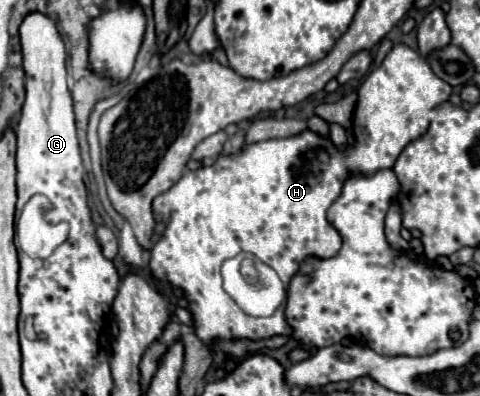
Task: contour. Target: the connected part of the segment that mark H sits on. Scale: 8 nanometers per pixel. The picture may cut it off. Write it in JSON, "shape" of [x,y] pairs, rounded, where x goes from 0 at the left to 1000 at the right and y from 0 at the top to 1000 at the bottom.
{"shape":[[[827,111],[827,116],[819,116],[819,131],[810,131],[810,136],[802,141],[802,152],[794,157],[794,167],[767,187],[746,222],[744,237],[744,260],[735,285],[735,295],[740,295],[735,298],[735,336],[740,336],[738,341],[742,348],[735,364],[727,364],[719,369],[719,374],[702,374],[702,369],[694,369],[694,359],[690,359],[685,348],[665,343],[665,338],[652,333],[652,328],[631,328],[627,338],[615,338],[615,343],[602,343],[602,348],[569,348],[569,354],[523,359],[523,364],[515,364],[510,374],[502,374],[494,389],[456,389],[452,404],[448,404],[448,414],[440,414],[440,419],[419,419],[419,424],[410,424],[410,429],[402,429],[402,434],[385,434],[385,439],[373,449],[369,465],[360,465],[348,485],[331,490],[331,495],[319,505],[323,556],[327,556],[327,561],[344,561],[348,571],[344,571],[344,586],[335,591],[331,611],[319,616],[319,626],[315,626],[315,662],[310,662],[315,692],[319,692],[331,712],[352,712],[356,722],[369,722],[369,727],[377,727],[377,732],[385,737],[385,747],[390,747],[390,758],[394,758],[394,788],[398,788],[398,798],[402,798],[402,833],[406,833],[406,843],[427,864],[431,879],[444,879],[448,859],[498,859],[498,854],[548,859],[548,854],[565,854],[565,848],[577,848],[577,843],[581,843],[581,848],[606,848],[606,823],[602,823],[598,808],[594,808],[594,778],[590,778],[590,773],[577,778],[577,788],[573,788],[569,798],[560,798],[560,803],[523,803],[523,798],[506,793],[498,773],[490,773],[490,763],[481,758],[481,747],[465,732],[465,707],[460,707],[460,667],[465,667],[465,657],[485,652],[485,646],[494,646],[498,636],[523,636],[523,641],[531,641],[535,652],[544,652],[552,667],[560,667],[560,672],[581,692],[581,702],[590,707],[590,717],[602,717],[606,702],[619,692],[623,667],[627,667],[640,646],[665,646],[665,652],[690,652],[690,646],[698,646],[698,641],[706,636],[710,601],[706,601],[702,581],[681,561],[681,525],[690,520],[690,510],[698,510],[698,500],[706,500],[715,460],[719,460],[727,444],[744,439],[744,434],[752,434],[752,444],[773,444],[773,439],[781,439],[785,429],[819,424],[827,394],[840,384],[840,374],[844,374],[852,359],[877,348],[877,343],[890,333],[890,323],[894,323],[894,283],[898,283],[906,268],[915,268],[915,263],[923,263],[923,258],[935,253],[935,242],[940,242],[940,217],[902,187],[902,177],[890,167],[890,157],[881,152],[877,136],[869,141],[869,131],[856,126],[852,116]]]}

